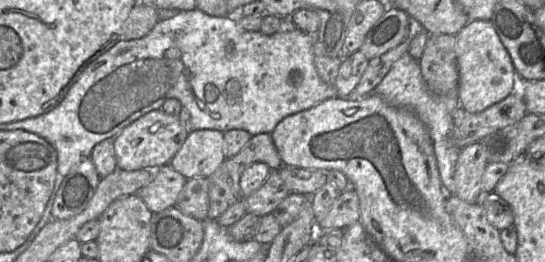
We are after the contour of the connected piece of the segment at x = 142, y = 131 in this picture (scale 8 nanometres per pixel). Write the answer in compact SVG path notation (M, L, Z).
M162 109L151 111L127 126L114 139L117 168L125 171L159 169L169 165L189 134L179 116L166 114Z

